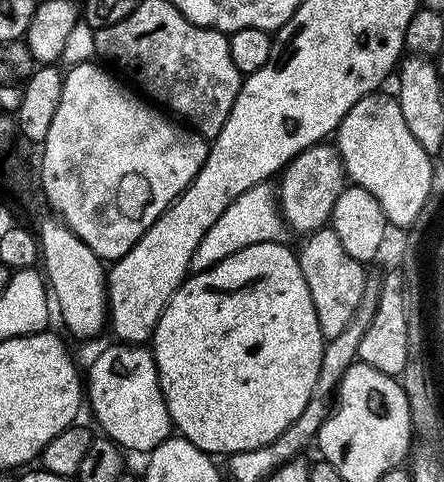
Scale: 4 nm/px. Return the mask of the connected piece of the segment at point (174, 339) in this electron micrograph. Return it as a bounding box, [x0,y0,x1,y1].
[153,241,325,457]

